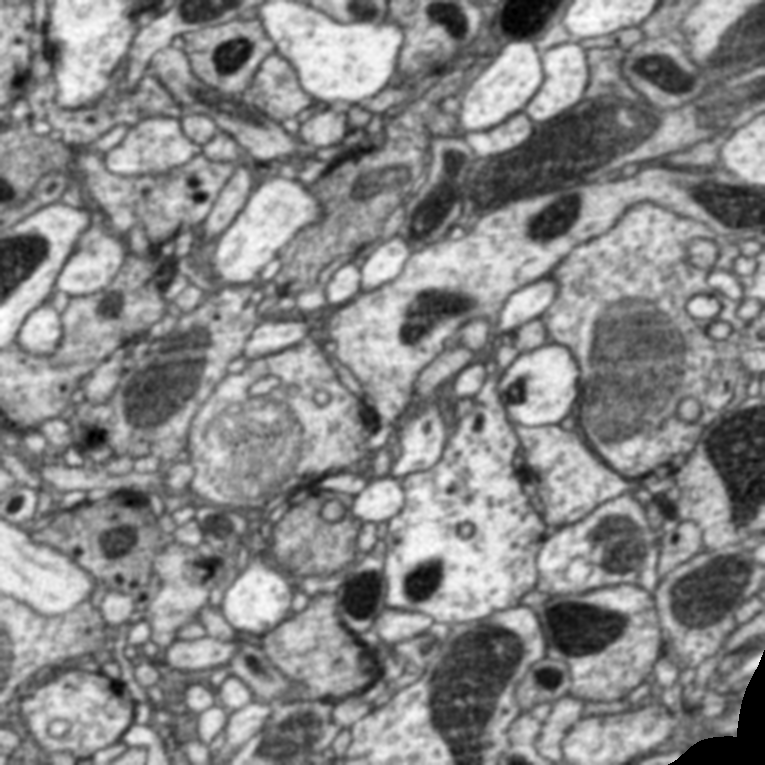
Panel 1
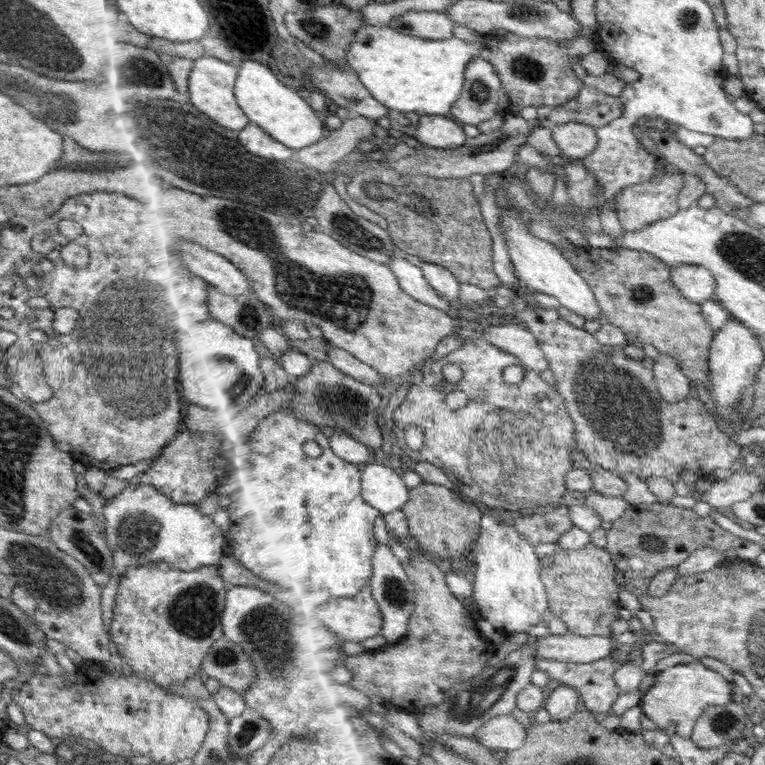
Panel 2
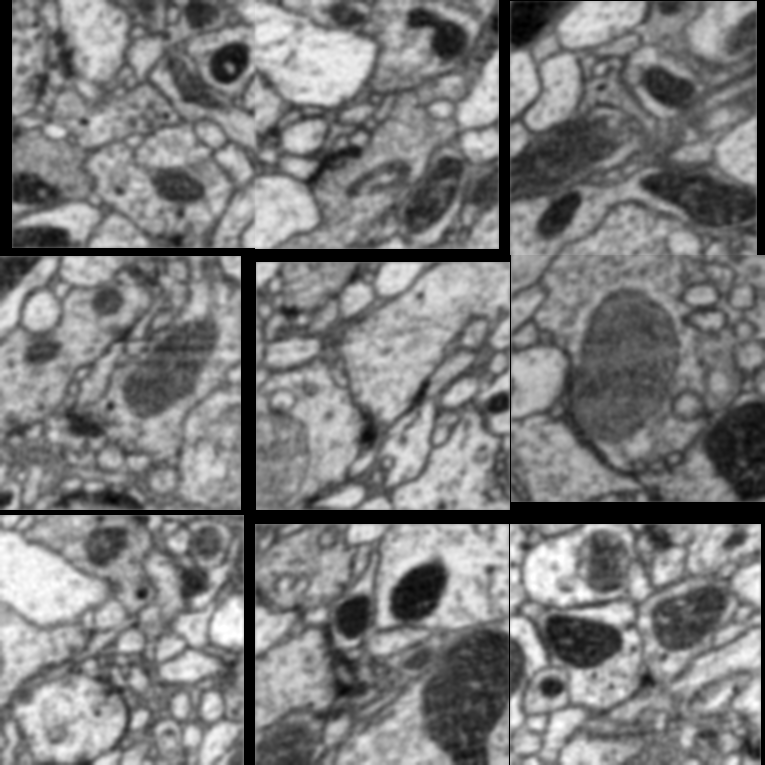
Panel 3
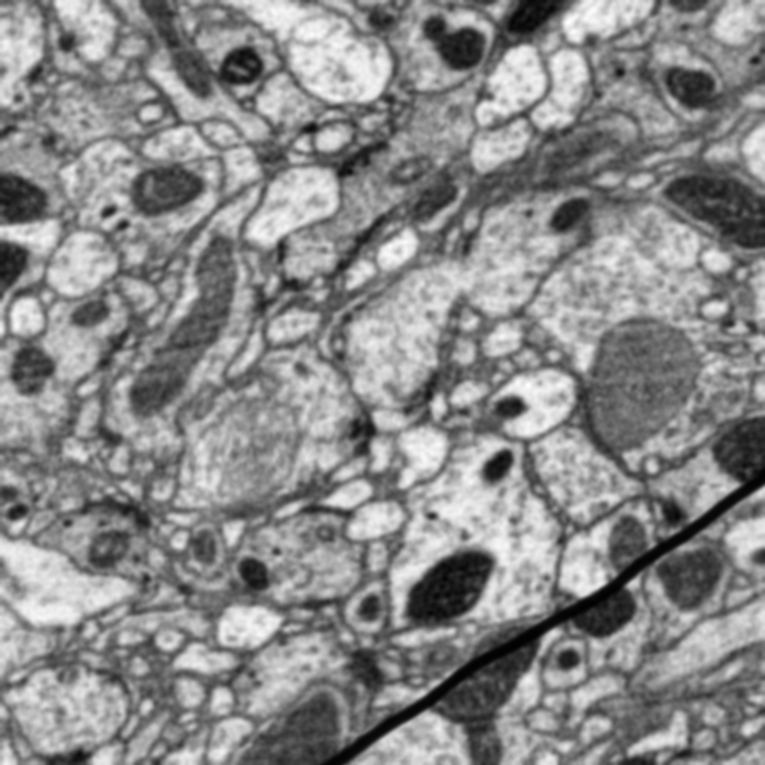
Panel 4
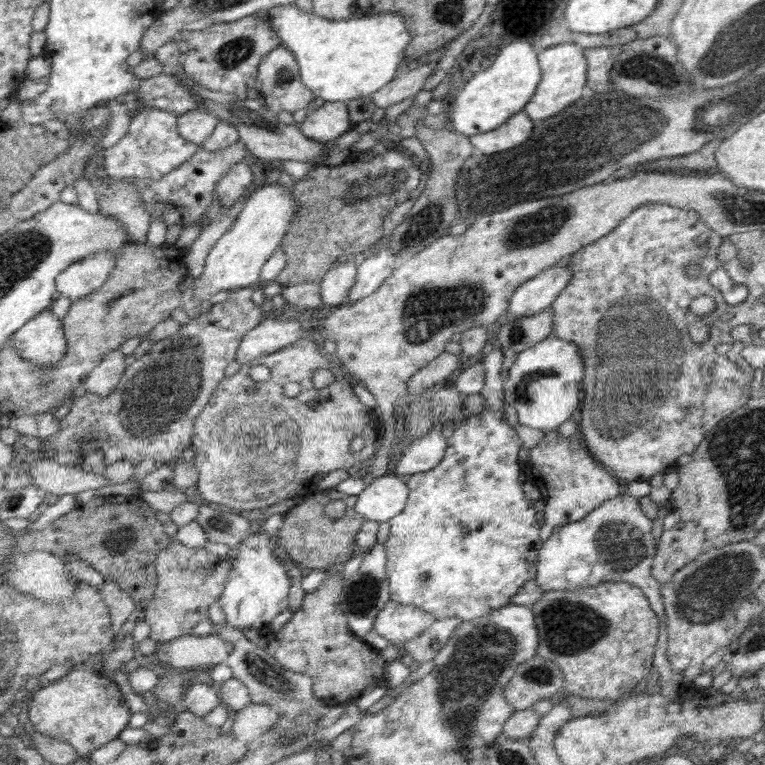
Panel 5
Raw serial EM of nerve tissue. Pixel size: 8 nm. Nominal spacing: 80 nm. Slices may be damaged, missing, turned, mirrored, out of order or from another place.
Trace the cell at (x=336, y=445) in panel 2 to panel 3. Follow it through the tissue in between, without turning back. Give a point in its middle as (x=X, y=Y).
(x=410, y=450)

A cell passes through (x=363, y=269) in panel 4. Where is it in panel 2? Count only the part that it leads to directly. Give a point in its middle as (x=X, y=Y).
(x=446, y=287)

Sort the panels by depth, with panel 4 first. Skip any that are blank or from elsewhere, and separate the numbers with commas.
4, 3, 1, 5, 2

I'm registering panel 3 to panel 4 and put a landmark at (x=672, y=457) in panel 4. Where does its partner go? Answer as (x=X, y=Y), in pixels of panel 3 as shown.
(x=662, y=453)

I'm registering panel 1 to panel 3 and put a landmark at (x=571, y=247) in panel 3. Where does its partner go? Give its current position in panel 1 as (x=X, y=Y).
(x=580, y=243)

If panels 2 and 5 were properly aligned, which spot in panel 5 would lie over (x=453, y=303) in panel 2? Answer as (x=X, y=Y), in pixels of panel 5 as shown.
(x=323, y=303)

